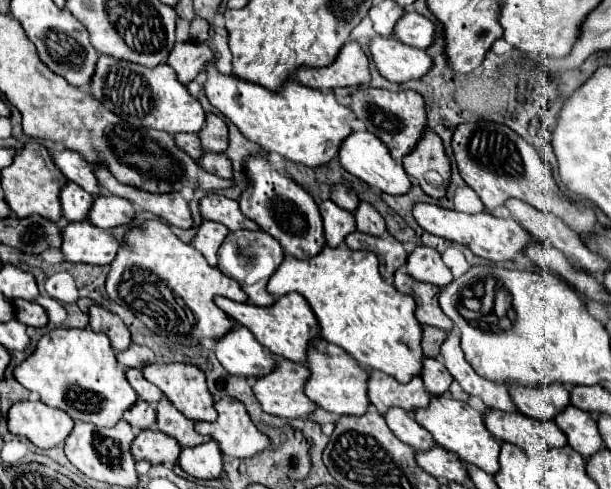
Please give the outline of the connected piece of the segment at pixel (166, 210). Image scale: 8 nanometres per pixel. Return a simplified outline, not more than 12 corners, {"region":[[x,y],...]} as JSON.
{"region":[[93,165],[105,191],[137,203],[165,223],[191,227],[189,205],[179,193],[155,195],[119,183]]}

